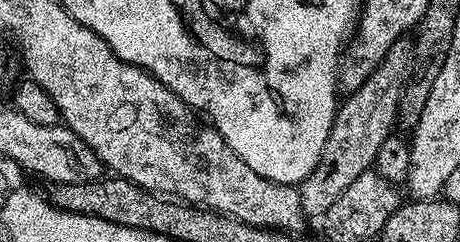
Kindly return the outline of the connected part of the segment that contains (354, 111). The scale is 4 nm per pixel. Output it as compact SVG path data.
M404 36L395 41L389 52L385 52L381 64L373 68L365 84L350 91L346 95L347 99L338 103L333 128L329 132L329 140L325 140L325 148L321 148L317 166L297 186L304 215L327 214L329 208L333 208L333 203L341 197L341 192L345 192L345 188L349 188L349 184L353 184L361 172L374 167L381 144L392 137L396 129L401 92L412 66L413 44L410 37Z

